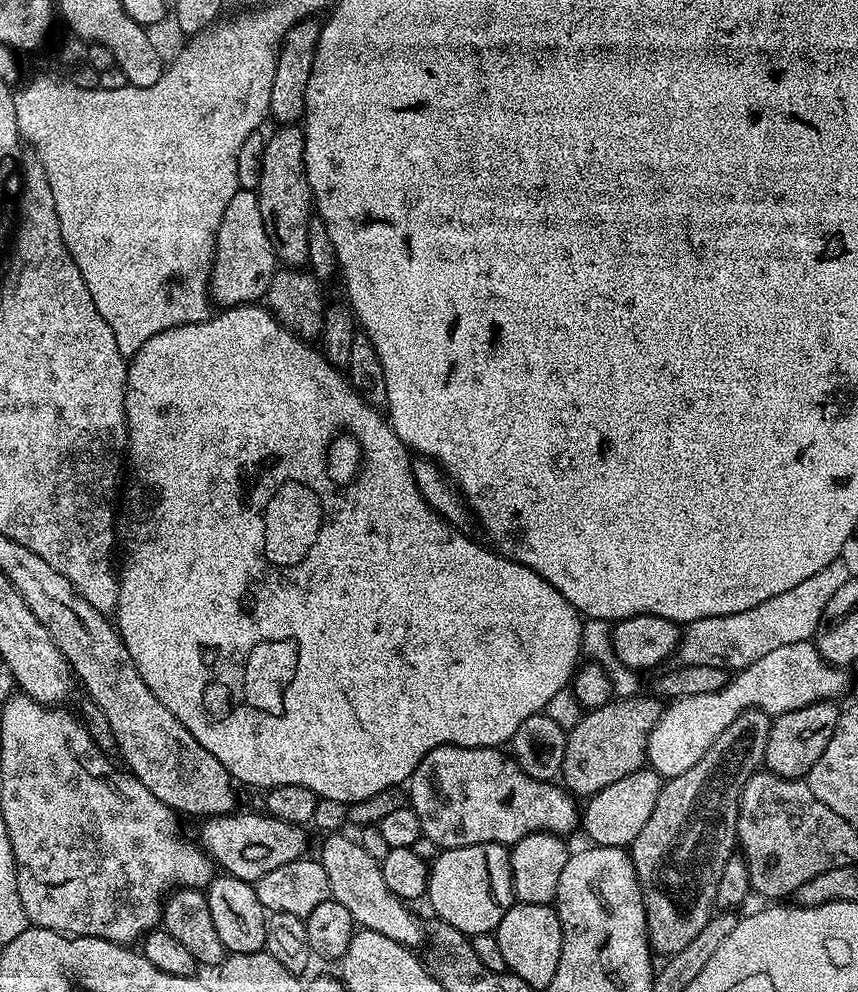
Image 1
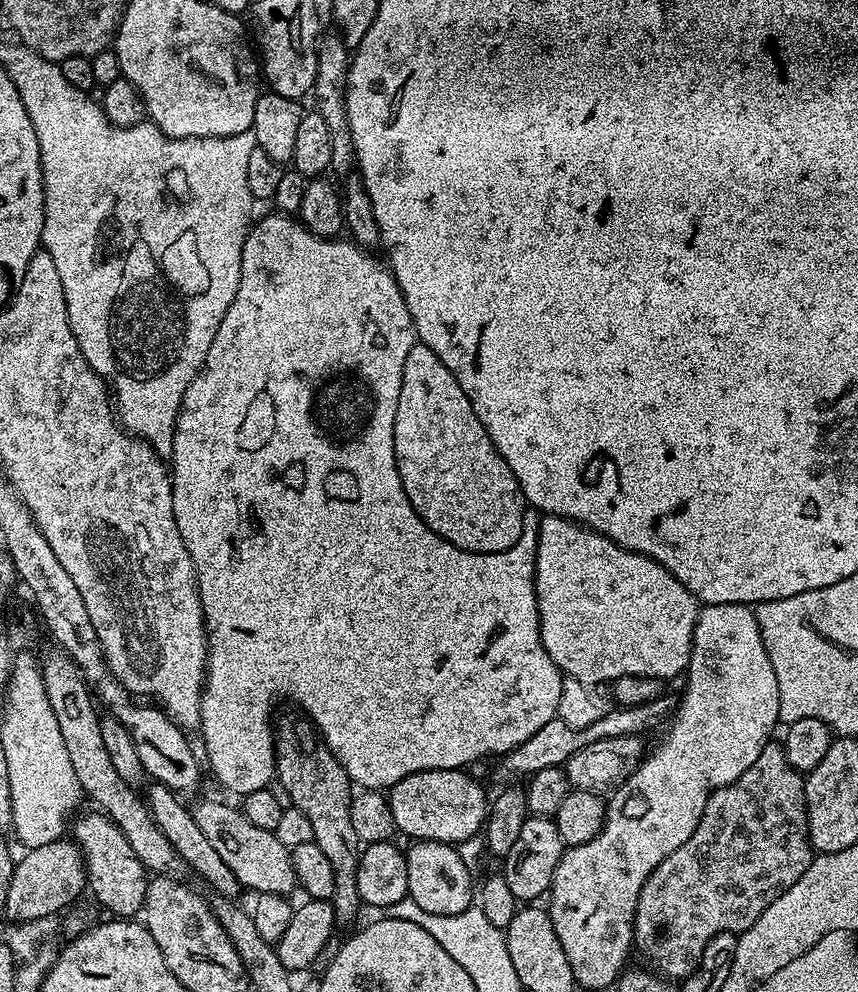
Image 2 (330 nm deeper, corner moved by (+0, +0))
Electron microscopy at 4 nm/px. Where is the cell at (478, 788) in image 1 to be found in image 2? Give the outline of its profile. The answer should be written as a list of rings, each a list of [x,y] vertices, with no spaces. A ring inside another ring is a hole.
[[[426,770],[402,778],[387,793],[390,814],[394,814],[396,831],[402,837],[412,836],[413,841],[433,840],[458,846],[463,840],[473,839],[485,827],[490,796],[467,771]]]

